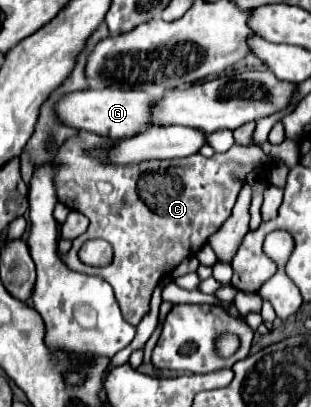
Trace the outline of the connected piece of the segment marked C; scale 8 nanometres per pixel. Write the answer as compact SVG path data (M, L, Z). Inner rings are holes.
M85 131L67 139L55 155L53 169L57 199L69 209L81 211L91 221L87 231L73 239L69 252L59 252L59 257L73 271L105 279L115 291L123 319L135 327L149 313L149 301L155 285L169 275L181 259L195 255L207 243L209 235L229 219L235 199L243 187L245 173L264 167L271 185L285 187L289 169L256 145L233 145L229 151L215 153L209 159L197 153L185 159L143 161L135 165L103 165L89 157L91 149L111 143L113 141L109 137ZM99 183L109 183L111 189L101 191L97 189ZM97 237L109 241L115 251L113 263L105 269L89 267L77 257L79 247L87 239Z

